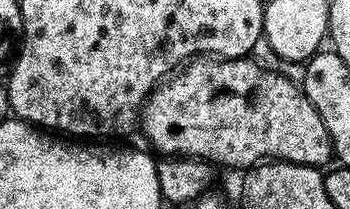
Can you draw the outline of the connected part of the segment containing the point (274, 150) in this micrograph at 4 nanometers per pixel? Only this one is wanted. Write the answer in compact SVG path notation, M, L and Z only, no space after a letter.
M201 56L190 61L184 69L166 78L150 92L141 108L139 130L145 133L146 140L150 142L148 145L158 155L200 158L203 162L218 162L221 166L252 168L266 160L276 160L325 168L334 157L327 128L304 89L298 83L287 80L287 76L264 70L252 57Z

